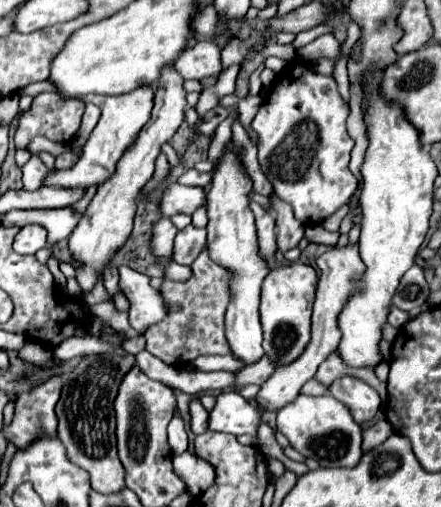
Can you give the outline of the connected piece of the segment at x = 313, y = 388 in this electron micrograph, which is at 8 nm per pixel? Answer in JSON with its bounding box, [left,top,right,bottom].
[301,379,329,395]

